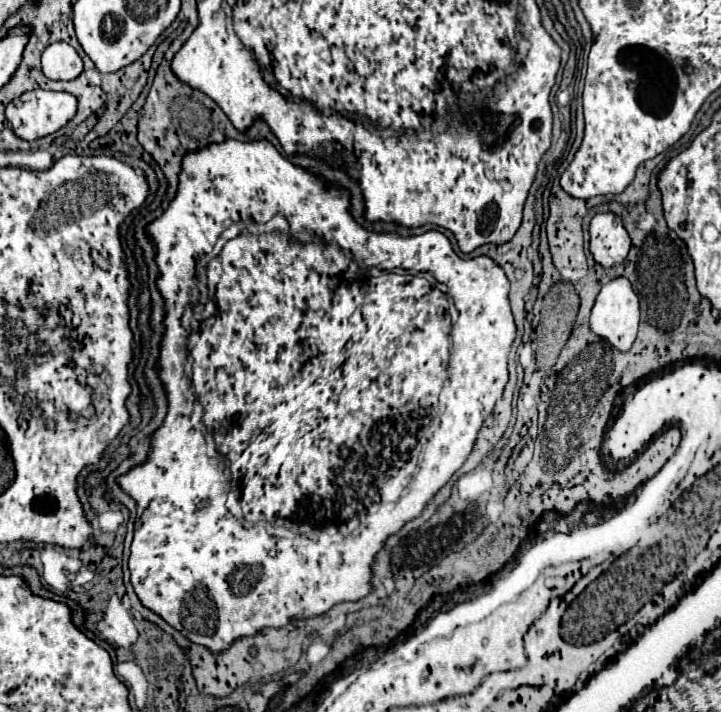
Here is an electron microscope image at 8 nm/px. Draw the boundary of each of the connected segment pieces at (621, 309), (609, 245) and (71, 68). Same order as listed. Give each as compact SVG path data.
M614 278L606 286L602 286L596 304L592 308L590 316L590 330L604 340L608 340L616 350L628 352L630 346L636 340L636 330L638 330L638 320L640 320L640 308L638 308L638 296L634 294L630 282L626 278Z
M596 214L590 222L590 252L602 268L620 264L630 250L628 232L614 214Z
M50 44L42 54L42 72L50 80L76 80L82 72L82 58L66 44Z

